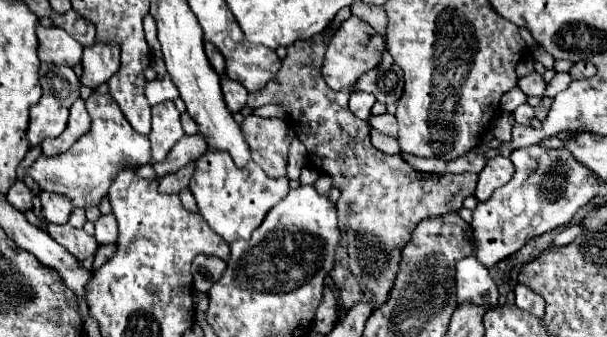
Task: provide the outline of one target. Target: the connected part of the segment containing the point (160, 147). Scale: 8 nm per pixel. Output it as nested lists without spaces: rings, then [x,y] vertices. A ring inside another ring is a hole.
[[[173,101],[159,103],[153,107],[153,131],[149,135],[151,141],[151,163],[161,163],[171,147],[185,135],[179,123],[179,111]]]

